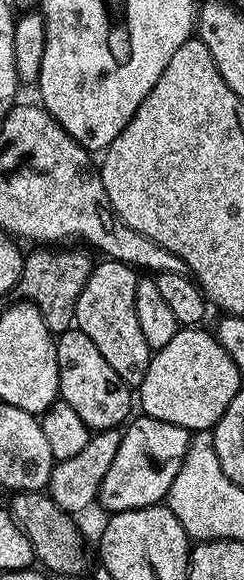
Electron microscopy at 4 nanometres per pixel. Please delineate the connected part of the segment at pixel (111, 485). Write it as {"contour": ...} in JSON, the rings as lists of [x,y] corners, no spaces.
{"contour":[[[142,414],[136,415],[122,429],[122,433],[113,462],[105,470],[97,495],[98,507],[103,507],[107,514],[148,508],[166,501],[189,443],[188,429]]]}

